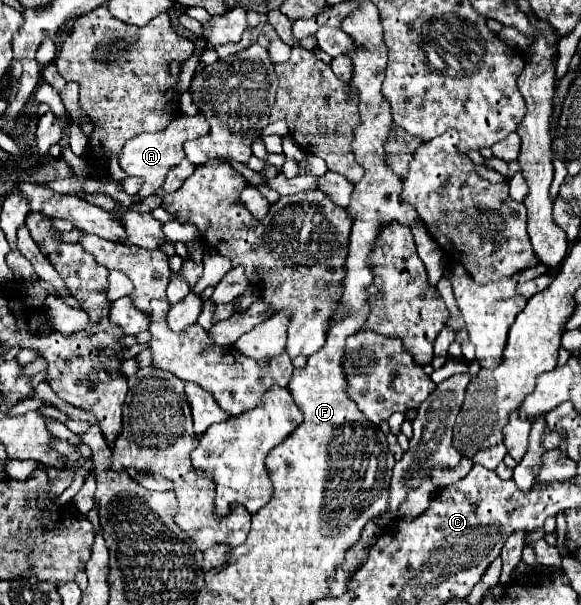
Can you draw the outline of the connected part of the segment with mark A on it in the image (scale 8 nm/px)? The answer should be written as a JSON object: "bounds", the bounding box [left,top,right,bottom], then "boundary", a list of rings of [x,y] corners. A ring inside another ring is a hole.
{"bounds":[120,114,210,198],"boundary":[[[196,114],[196,116],[178,116],[162,132],[140,134],[140,136],[134,136],[132,140],[128,140],[124,144],[122,154],[120,154],[120,166],[122,166],[122,170],[128,176],[140,176],[144,180],[144,184],[140,188],[140,196],[142,198],[152,196],[152,194],[156,194],[162,188],[168,170],[174,168],[176,164],[180,164],[180,160],[184,158],[184,142],[186,140],[194,140],[198,136],[206,136],[208,132],[210,132],[210,126],[206,124],[206,118],[202,114]]]}

